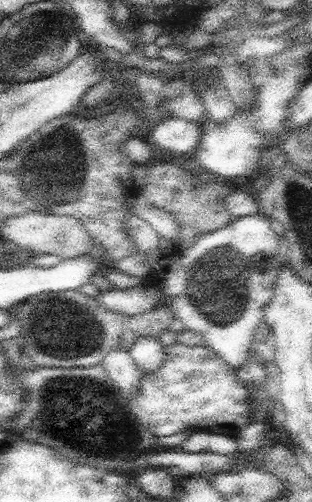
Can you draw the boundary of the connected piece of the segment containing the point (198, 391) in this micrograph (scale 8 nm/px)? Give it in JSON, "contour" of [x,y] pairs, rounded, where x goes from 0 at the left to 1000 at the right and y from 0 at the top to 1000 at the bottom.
{"contour":[[[567,679],[564,687],[529,695],[522,727],[497,743],[465,745],[446,769],[446,787],[407,799],[455,847],[506,871],[571,865],[596,853],[750,871],[795,851],[808,841],[798,833],[811,825],[811,809],[798,777],[766,755],[763,737],[724,725],[667,687],[596,689]]]}

